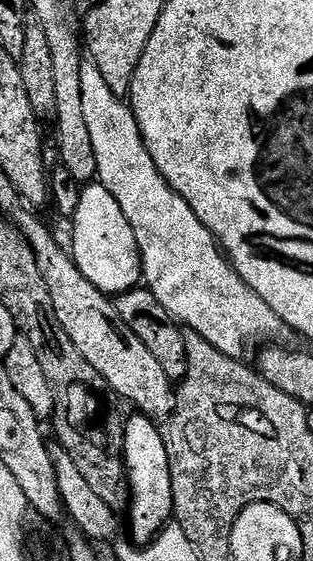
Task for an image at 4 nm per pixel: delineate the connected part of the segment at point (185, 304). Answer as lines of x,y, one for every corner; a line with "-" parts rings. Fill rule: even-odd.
90,60
84,61
81,68
81,109
89,137
93,139
93,156
97,156
97,182
109,190
125,212
137,240
142,281
146,289
161,300
161,308
165,308
165,312
169,312
180,327
192,334
200,334
213,344
213,348
217,348
217,352
225,352
225,356
230,358
242,359
250,346
258,347
278,339
275,337
284,333
285,327
277,312
273,312
273,308
269,308
269,304
265,304
265,300
261,300
261,296
257,296
257,292
241,280
218,240
211,235
209,228
205,228
205,224
201,224
201,220
197,220
197,212
193,212
187,201
167,183
165,176
161,176
157,164
153,164
153,156
149,156
149,148
130,105
124,99
113,96
97,64

